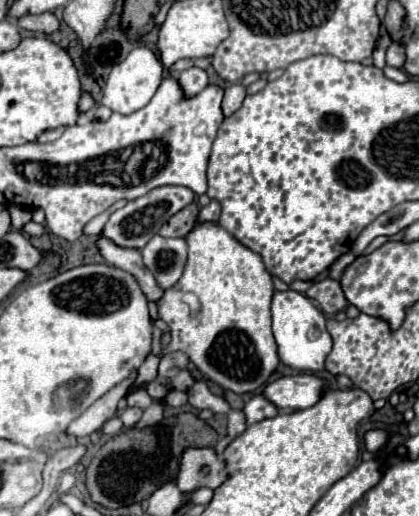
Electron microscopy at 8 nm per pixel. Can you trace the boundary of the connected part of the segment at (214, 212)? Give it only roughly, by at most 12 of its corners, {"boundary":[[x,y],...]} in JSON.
{"boundary":[[211,201],[201,207],[199,223],[217,223],[221,215],[221,205]]}

